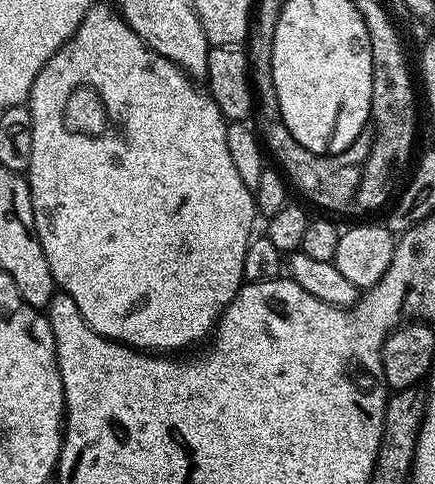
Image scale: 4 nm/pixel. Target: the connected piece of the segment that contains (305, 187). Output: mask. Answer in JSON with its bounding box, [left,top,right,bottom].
[250,64,373,212]

